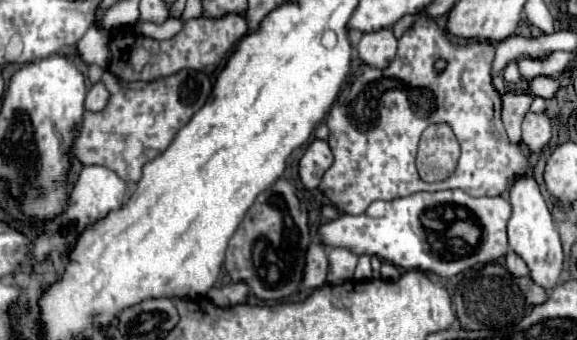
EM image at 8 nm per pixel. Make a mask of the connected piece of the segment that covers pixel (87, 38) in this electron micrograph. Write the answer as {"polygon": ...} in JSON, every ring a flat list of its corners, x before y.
{"polygon":[[91,26,87,34,75,44,77,56,85,64,97,64,97,66,107,66,107,36,97,30,97,26]]}

